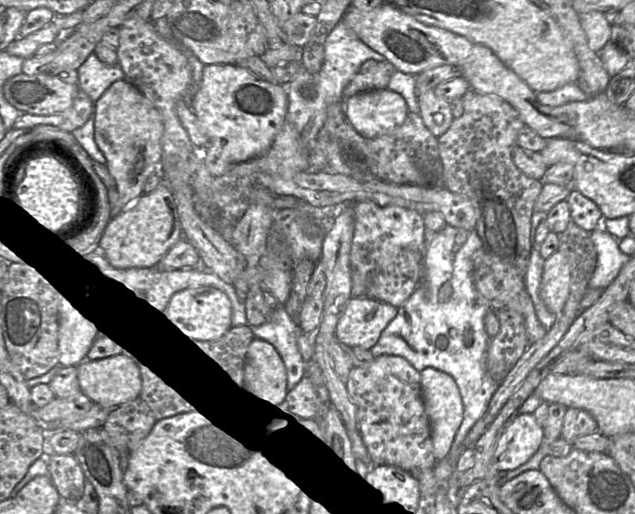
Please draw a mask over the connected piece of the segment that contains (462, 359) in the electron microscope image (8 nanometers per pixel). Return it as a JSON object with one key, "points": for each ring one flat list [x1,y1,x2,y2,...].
{"points":[[450,225,438,232,426,228,423,279,408,300,397,308,396,316,369,349,373,358,398,356,418,372,431,367,454,379,463,405,462,422,449,451,449,456,454,456,456,461,463,452,468,432,483,416,500,385,486,371,486,353,491,338,486,332,484,317,491,307,476,290,473,281,474,254,482,249,482,241,473,230,465,243,455,250,458,230]]}

